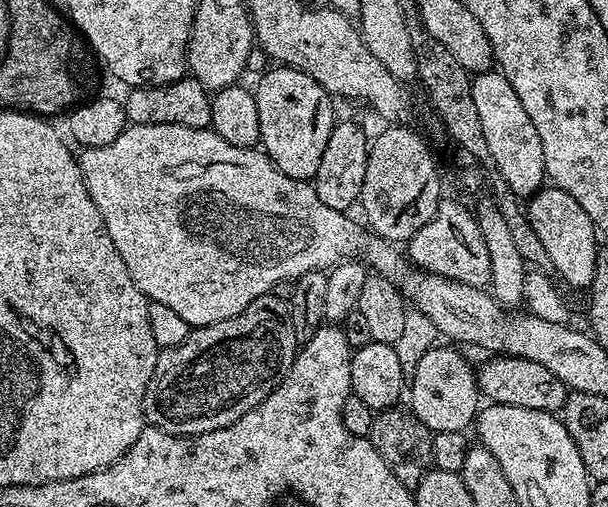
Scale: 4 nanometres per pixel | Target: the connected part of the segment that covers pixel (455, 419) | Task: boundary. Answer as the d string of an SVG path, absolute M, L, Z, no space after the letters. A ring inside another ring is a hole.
M435 345L430 351L424 353L415 373L408 379L408 399L410 395L409 410L420 422L430 430L435 431L461 431L475 422L480 410L480 392L478 390L478 376L475 368L453 346L442 347Z

